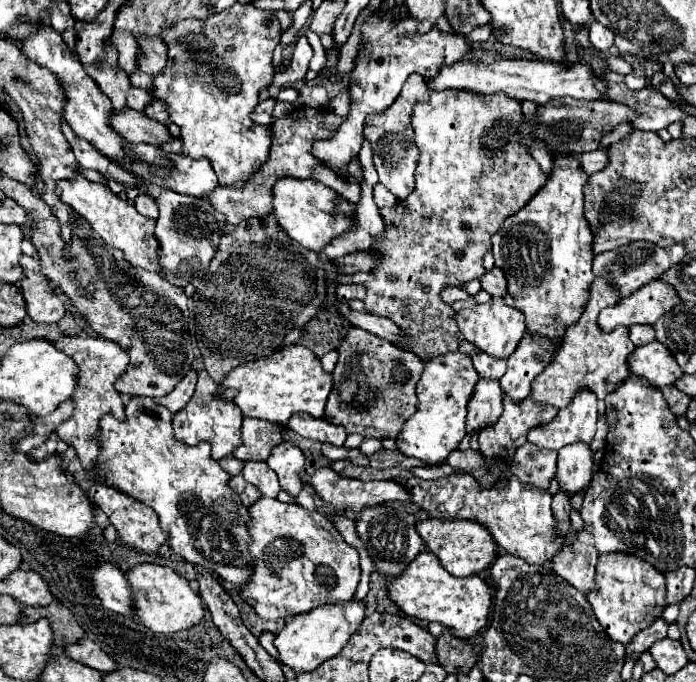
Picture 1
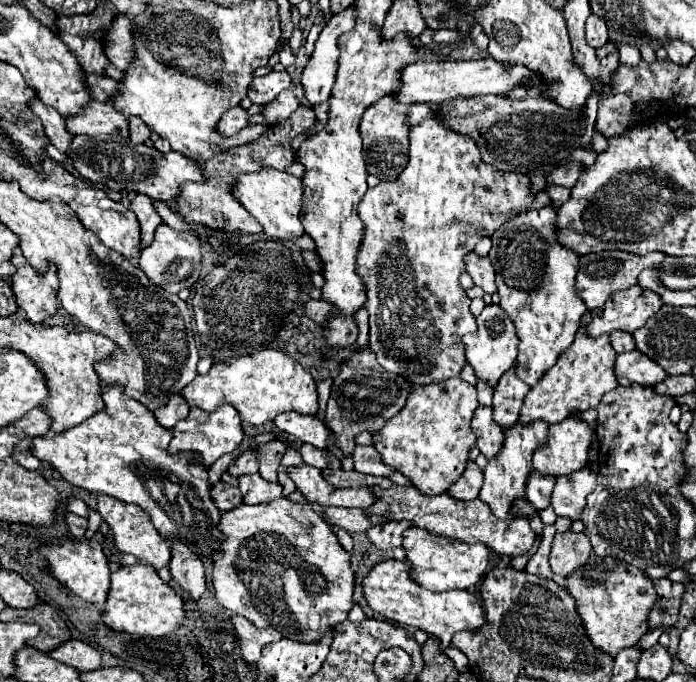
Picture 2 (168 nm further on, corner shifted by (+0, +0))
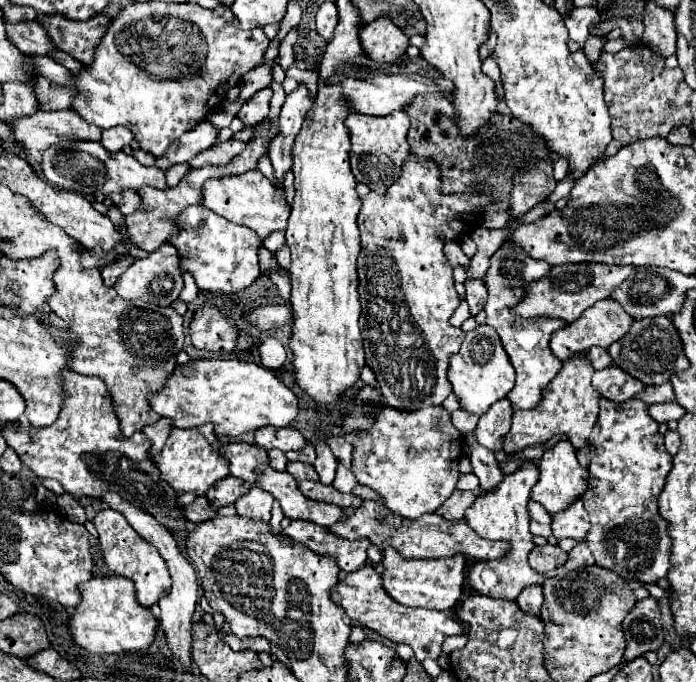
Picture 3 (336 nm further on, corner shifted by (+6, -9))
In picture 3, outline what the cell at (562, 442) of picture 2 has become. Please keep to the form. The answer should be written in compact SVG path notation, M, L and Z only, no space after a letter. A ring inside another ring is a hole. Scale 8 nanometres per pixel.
M559 441L551 449L547 449L539 461L539 481L531 491L531 499L541 503L549 515L561 513L573 505L587 489L587 471L579 465L575 457L575 449L569 445L569 441Z

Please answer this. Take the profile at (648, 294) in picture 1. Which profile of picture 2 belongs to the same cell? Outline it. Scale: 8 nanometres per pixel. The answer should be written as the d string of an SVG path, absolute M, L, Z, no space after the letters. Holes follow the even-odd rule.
M639 284L617 292L603 308L593 310L593 320L587 326L587 334L597 338L601 334L611 334L613 330L635 332L663 306L661 296L641 288Z

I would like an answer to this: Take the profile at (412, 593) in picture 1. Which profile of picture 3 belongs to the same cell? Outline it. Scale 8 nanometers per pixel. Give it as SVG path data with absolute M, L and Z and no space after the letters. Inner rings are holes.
M363 565L361 569L347 573L335 589L331 589L331 599L345 609L345 615L351 623L359 627L373 629L381 637L393 643L405 643L415 651L415 659L423 661L427 657L437 659L441 655L441 645L451 635L465 633L465 625L455 619L453 613L435 611L435 609L411 609L395 603L381 585L381 575L371 567Z

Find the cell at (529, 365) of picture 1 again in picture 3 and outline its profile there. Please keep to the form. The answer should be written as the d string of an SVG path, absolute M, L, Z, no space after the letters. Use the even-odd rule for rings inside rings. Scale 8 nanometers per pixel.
M507 399L497 401L491 405L487 415L483 415L475 427L475 439L479 439L479 445L491 449L491 451L501 451L503 449L503 439L509 433L511 427L511 403Z

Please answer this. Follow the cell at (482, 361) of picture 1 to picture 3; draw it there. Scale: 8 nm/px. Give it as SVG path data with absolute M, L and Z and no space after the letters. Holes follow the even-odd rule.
M455 411L451 415L451 423L455 425L455 429L459 429L459 433L469 433L475 429L479 417L477 415L471 415L471 413L463 413L463 411Z

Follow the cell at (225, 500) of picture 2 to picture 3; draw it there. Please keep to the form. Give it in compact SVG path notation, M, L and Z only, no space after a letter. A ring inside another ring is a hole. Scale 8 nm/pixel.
M197 497L191 505L183 507L183 517L187 517L187 521L191 521L191 523L203 523L215 515L217 515L217 511L211 509L207 497Z

